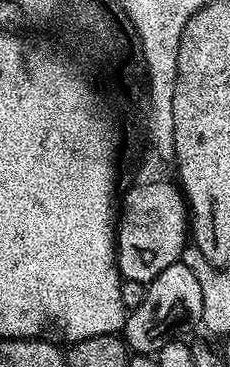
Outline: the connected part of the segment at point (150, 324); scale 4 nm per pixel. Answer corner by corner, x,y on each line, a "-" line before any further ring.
175,264
164,268
146,286
143,302
129,311
124,327
124,341
130,350
146,346
146,338
166,338
169,342
181,339
202,321
204,292
200,292
200,280
196,280
189,266

